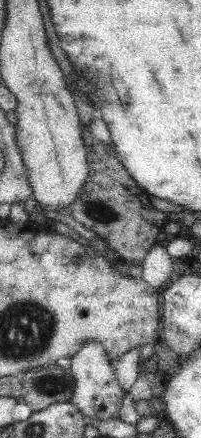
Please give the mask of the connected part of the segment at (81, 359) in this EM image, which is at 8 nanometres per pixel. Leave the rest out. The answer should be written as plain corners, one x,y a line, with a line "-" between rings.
86,340
78,352
69,357
68,370
74,381
74,390
70,402
82,416
100,421
116,421
119,419
120,407
126,397
126,390
121,387
115,375
115,366
107,355
105,346
97,340

